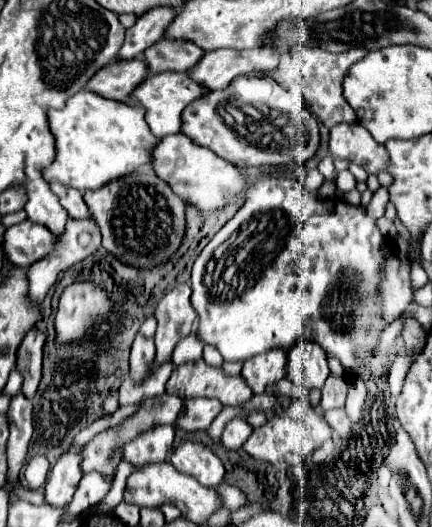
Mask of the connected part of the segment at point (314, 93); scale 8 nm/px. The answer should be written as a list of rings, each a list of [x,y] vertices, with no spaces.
[[[300,47],[300,49],[294,49],[294,53],[300,51],[302,55],[302,61],[304,61],[304,77],[306,77],[306,83],[308,87],[304,87],[304,99],[308,103],[308,107],[312,107],[314,115],[324,123],[324,127],[334,127],[336,123],[340,123],[340,117],[338,113],[342,115],[342,123],[356,123],[356,115],[354,111],[344,103],[344,97],[342,97],[342,79],[348,71],[348,67],[356,61],[360,61],[368,49],[366,47],[356,47],[348,53],[340,53],[340,55],[332,55],[328,51],[312,51],[308,47]]]

